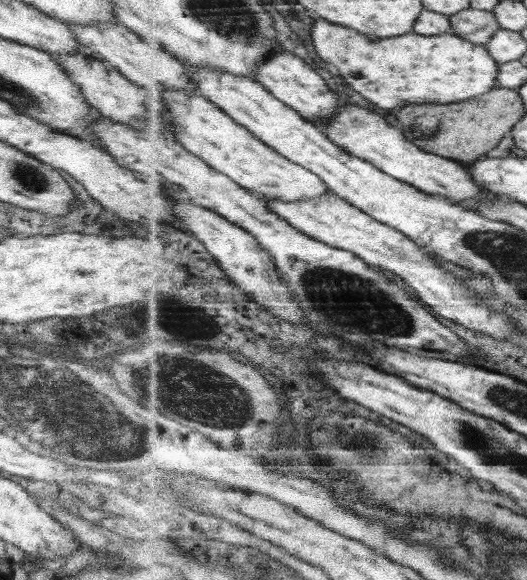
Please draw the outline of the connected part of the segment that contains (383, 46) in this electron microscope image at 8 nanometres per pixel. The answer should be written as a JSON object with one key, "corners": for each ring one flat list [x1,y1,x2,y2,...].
{"corners":[[326,19,316,21,312,37,318,53,342,71,346,83,384,109,406,107,410,103,456,103,498,87,502,63,485,45,468,41,456,33,432,37,408,33,406,37,366,43,366,37,358,33,358,29,342,27]]}

